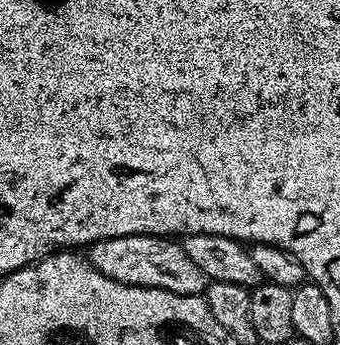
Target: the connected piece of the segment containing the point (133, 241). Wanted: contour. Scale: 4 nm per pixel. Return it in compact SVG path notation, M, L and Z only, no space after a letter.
M151 233L121 235L101 239L89 249L89 260L97 271L109 275L109 279L137 287L153 287L173 291L177 295L194 297L206 290L207 276L185 255L182 244L171 237L154 237Z

